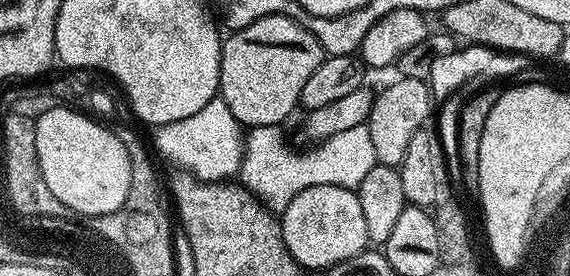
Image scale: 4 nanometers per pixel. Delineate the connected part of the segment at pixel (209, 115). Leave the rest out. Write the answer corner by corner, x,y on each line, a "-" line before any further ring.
211,99
193,116
159,124
155,131
154,143
157,149
182,166
179,168
204,182
219,182
239,172
243,148
242,131
224,99

